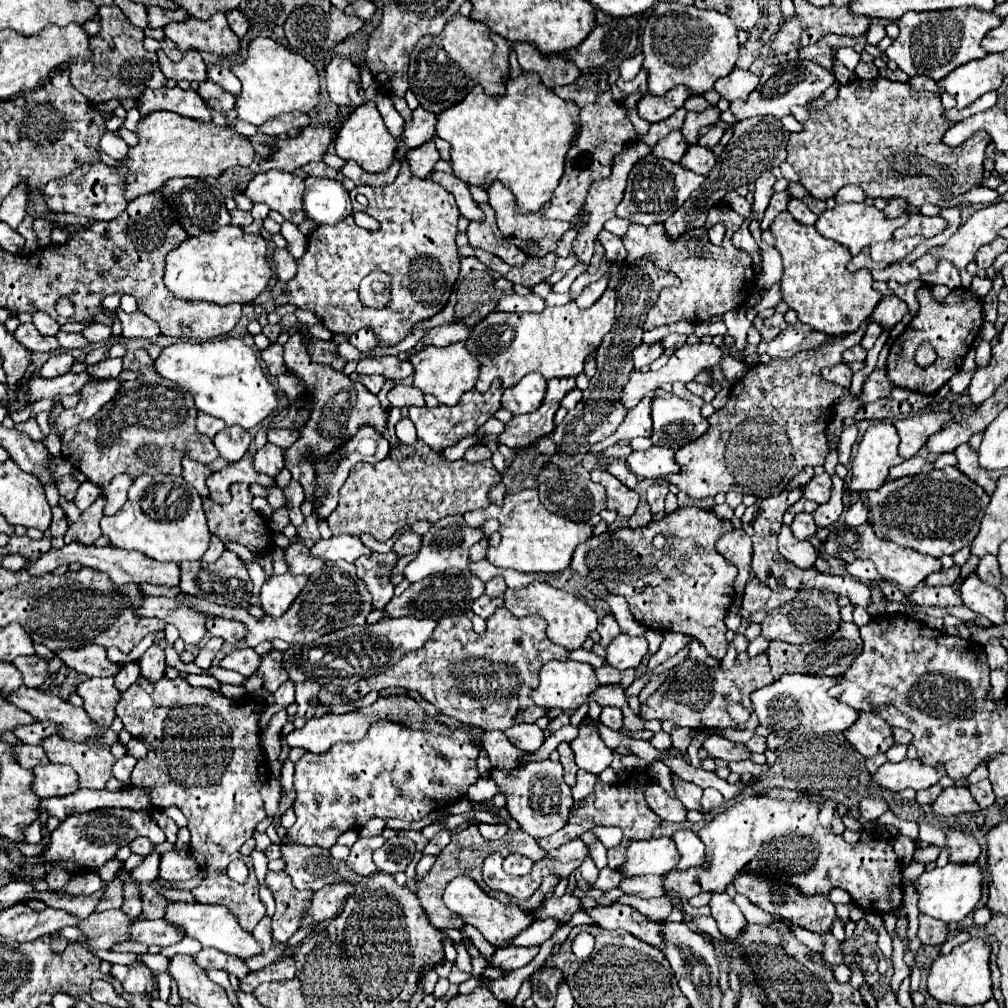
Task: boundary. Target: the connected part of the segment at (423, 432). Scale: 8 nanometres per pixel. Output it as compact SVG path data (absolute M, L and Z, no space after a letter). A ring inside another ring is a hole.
M494 379L486 393L478 393L476 389L472 389L454 407L446 407L446 405L438 405L434 409L410 407L410 419L418 431L418 437L434 451L442 451L450 445L456 445L460 439L474 435L476 429L484 425L500 409L500 397L502 397L502 381Z

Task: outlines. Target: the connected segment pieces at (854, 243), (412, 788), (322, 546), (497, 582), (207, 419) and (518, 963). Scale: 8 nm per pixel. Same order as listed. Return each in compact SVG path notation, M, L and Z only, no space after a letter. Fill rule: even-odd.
M844 203L844 205L836 205L834 209L826 209L818 221L816 221L816 229L822 237L838 241L842 245L846 245L850 249L852 255L858 255L862 251L862 247L878 243L878 241L886 241L892 239L894 229L902 227L902 223L906 223L906 215L900 215L896 219L886 219L882 211L878 211L876 207L868 207L864 203Z
M378 721L378 725L372 725L370 733L358 743L338 743L326 753L306 753L296 761L294 787L298 797L294 813L298 819L286 831L286 837L298 845L318 845L330 849L342 833L350 829L358 831L372 817L394 817L408 823L418 821L430 811L446 809L466 797L468 787L480 777L476 759L478 749L466 741L466 733L452 733L452 737L442 737L438 733L410 733L410 729L398 729L398 725Z
M338 535L338 537L330 537L326 541L318 541L310 553L314 553L314 557L320 557L324 561L338 561L344 559L348 563L356 561L362 555L372 555L372 549L366 547L360 537L356 535Z
M494 577L494 579L486 581L486 595L496 595L496 593L504 593L504 591L506 591L504 577Z
M198 413L198 431L202 433L202 435L208 435L208 437L214 437L214 433L218 433L222 427L224 427L226 423L222 421L222 419L216 419L216 417L212 417L212 415L208 415L208 413Z
M506 947L506 949L498 949L490 963L494 967L504 967L506 971L514 971L530 963L538 952L539 947Z

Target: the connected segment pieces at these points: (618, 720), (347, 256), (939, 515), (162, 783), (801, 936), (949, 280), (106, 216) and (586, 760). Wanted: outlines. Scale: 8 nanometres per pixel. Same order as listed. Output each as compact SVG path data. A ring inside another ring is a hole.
M602 707L600 721L614 731L622 731L622 711L616 707Z
M402 161L400 173L392 185L354 189L352 191L352 205L354 205L354 211L364 211L370 217L378 219L382 225L380 231L370 233L370 231L360 229L354 223L352 215L336 225L320 225L314 233L308 235L308 249L306 249L304 257L298 259L296 277L288 283L278 281L272 295L274 295L276 305L292 303L300 309L312 311L318 319L324 321L324 325L332 333L352 335L352 333L360 331L362 327L372 327L378 343L384 347L392 347L396 343L400 343L414 329L416 323L434 317L448 303L452 287L454 287L454 283L458 279L458 271L460 271L458 247L454 241L456 233L458 233L456 223L458 223L460 213L458 213L454 197L444 187L438 187L432 179L414 177L410 173L408 161ZM358 191L366 193L366 197L370 201L368 207L362 207L356 203L354 197ZM372 271L384 271L392 277L392 301L384 309L368 309L358 301L358 285Z
M944 467L926 475L886 481L886 485L868 493L868 503L870 521L878 537L886 537L902 547L916 549L918 553L942 557L952 555L974 541L990 497L960 469Z
M140 677L126 693L122 693L122 701L116 709L116 715L122 719L124 729L138 737L146 747L150 747L150 753L146 759L140 759L130 775L132 785L150 789L152 803L158 809L164 807L178 807L188 817L188 831L190 831L190 855L198 861L200 875L204 877L200 887L192 891L198 903L210 903L210 905L224 905L234 917L238 917L240 925L246 931L252 931L256 923L266 915L266 907L260 901L258 895L258 879L254 875L254 869L250 867L250 881L244 885L232 881L228 875L224 877L224 865L232 859L244 859L240 855L240 847L244 841L252 837L254 827L266 817L264 803L260 797L260 787L268 781L268 761L262 755L260 749L260 715L262 709L258 703L246 703L236 705L234 701L256 701L254 697L240 697L240 699L228 699L218 691L206 689L206 687L192 687L186 679L162 679L158 683L144 681Z
M792 925L791 931L801 943L805 944L810 951L814 953L810 954L812 960L816 963L823 964L822 959L820 958L819 954L817 954L824 948L824 942L821 937L817 933L801 928L797 925Z
M946 259L942 261L942 269L936 269L936 271L932 271L932 273L922 273L920 279L922 279L924 283L928 283L928 285L944 283L944 285L950 287L950 289L958 289L958 287L962 287L958 269L956 269L950 261L946 261Z
M102 161L94 165L82 165L82 169L74 169L74 173L58 181L50 181L50 185L44 189L44 197L50 209L58 215L74 213L84 215L90 221L112 221L128 205L128 201L122 197L122 177L126 177L126 169L114 169Z
M586 715L584 717L586 725L580 725L578 737L570 743L574 755L576 755L576 765L588 773L600 775L606 767L610 767L614 753L604 745L600 739L598 729L594 727L592 719Z

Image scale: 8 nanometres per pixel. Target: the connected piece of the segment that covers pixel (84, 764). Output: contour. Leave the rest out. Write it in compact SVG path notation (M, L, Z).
M58 735L48 737L48 741L42 743L46 749L46 755L52 763L70 765L78 777L80 787L86 789L104 789L106 781L112 777L112 765L116 763L110 749L98 749L74 741L66 741Z

